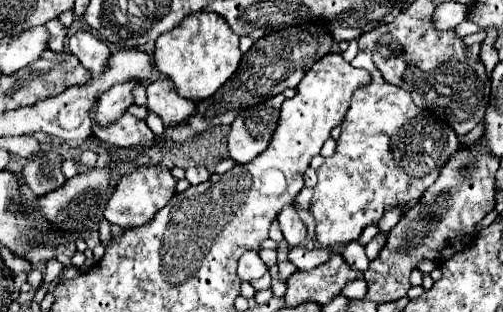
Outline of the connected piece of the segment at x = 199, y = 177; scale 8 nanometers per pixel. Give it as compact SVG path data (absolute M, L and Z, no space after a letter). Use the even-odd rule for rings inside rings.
M189 167L185 177L187 177L187 181L191 185L199 185L199 183L203 183L209 177L209 171L205 167Z

